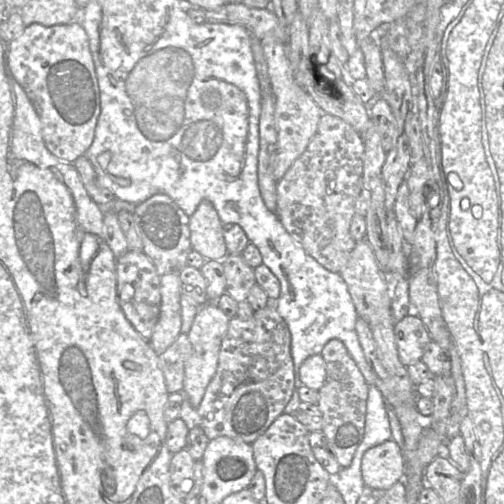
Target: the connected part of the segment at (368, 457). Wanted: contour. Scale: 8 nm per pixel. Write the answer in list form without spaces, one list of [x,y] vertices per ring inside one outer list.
[[[393,439],[368,449],[361,460],[361,474],[368,488],[388,489],[403,480],[405,458]]]

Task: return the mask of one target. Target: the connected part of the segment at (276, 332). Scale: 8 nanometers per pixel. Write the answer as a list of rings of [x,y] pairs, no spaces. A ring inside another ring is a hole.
[[[275,306],[255,311],[249,319],[231,318],[221,343],[216,373],[196,409],[200,428],[210,440],[225,436],[251,445],[277,417],[285,413],[287,404],[298,393],[298,387],[304,386],[298,381],[297,370],[291,355],[289,328]]]

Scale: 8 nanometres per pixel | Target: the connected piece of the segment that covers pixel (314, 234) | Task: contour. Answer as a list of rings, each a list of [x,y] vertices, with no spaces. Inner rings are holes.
[[[323,114],[304,153],[277,183],[275,214],[303,249],[331,272],[339,273],[359,241],[350,233],[362,180],[364,143],[350,124]]]

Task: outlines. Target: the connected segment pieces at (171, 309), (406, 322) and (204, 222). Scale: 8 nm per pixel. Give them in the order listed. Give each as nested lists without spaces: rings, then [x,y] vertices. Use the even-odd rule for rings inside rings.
[[[178,273],[161,276],[160,314],[149,343],[160,355],[179,337],[182,327],[180,298],[181,286]]]
[[[406,315],[394,325],[395,344],[400,361],[409,366],[421,360],[430,341],[429,333],[422,320]]]
[[[203,201],[189,220],[192,249],[206,260],[221,261],[227,254],[223,223],[211,202]]]

